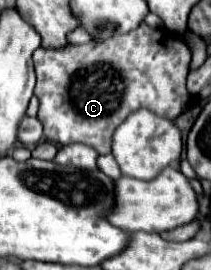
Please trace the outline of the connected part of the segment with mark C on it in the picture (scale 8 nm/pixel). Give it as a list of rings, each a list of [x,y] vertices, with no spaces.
[[[141,23],[137,29],[119,37],[109,37],[107,41],[101,43],[67,45],[65,49],[39,47],[33,53],[33,63],[37,73],[35,95],[39,99],[37,119],[43,125],[45,139],[61,145],[85,143],[91,145],[99,155],[107,155],[111,153],[113,131],[133,111],[145,107],[159,117],[167,119],[179,117],[189,103],[189,93],[185,89],[189,61],[191,61],[191,51],[181,39],[163,29],[153,29],[147,23]]]

